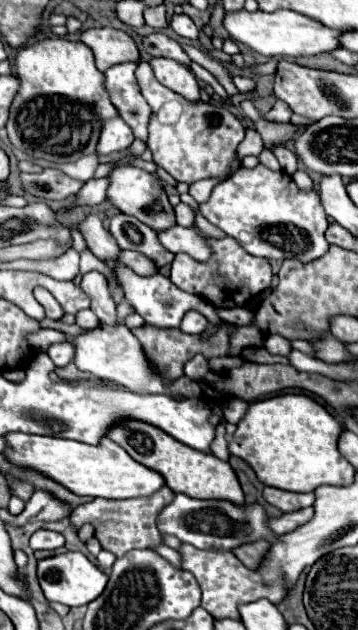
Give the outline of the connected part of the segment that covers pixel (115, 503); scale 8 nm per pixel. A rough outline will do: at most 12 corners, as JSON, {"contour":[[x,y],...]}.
{"contour":[[175,494],[95,498],[69,516],[95,526],[101,548],[123,556],[161,544],[155,526]]}

